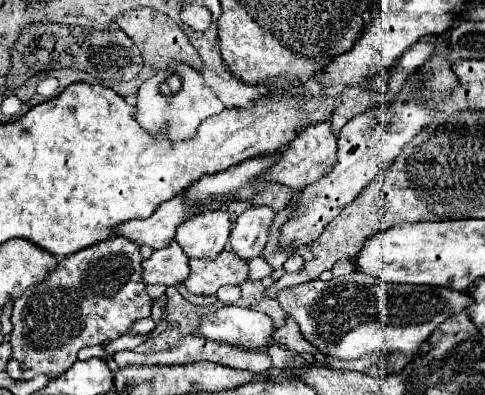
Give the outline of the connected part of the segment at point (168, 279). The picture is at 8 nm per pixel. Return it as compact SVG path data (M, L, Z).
M175 239L163 249L153 251L153 255L143 261L143 281L145 285L175 285L187 279L189 275L189 259Z

